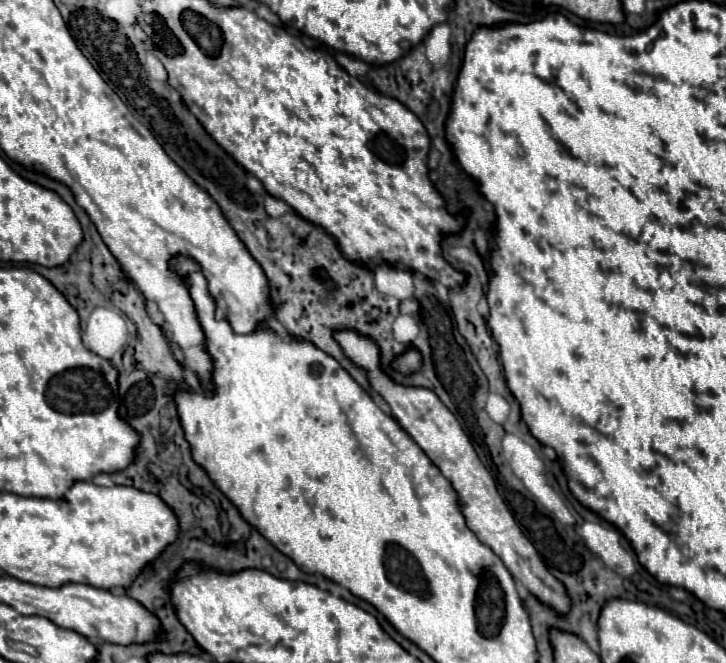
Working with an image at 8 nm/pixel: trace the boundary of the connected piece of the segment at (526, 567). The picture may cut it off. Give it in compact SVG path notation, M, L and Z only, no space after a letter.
M337 329L333 331L333 337L339 343L345 357L349 357L349 361L353 361L353 365L357 365L359 369L365 369L371 389L377 391L387 401L391 415L397 419L397 423L413 437L413 441L425 451L429 461L451 483L453 491L457 493L457 501L461 505L461 513L465 515L469 529L501 557L509 573L515 579L519 579L527 587L527 591L531 591L539 601L549 603L553 609L565 613L569 609L569 597L565 593L565 587L547 571L535 547L515 523L511 511L507 509L507 505L503 503L497 491L495 479L479 461L469 437L461 429L455 415L439 401L439 397L431 389L415 387L415 385L399 385L387 373L383 373L381 349L377 341L373 341L371 337L359 335L355 329Z

